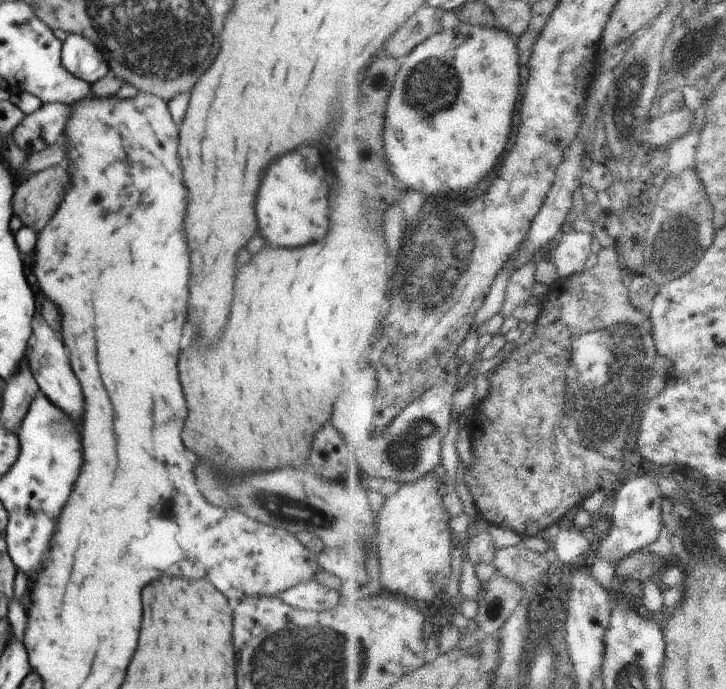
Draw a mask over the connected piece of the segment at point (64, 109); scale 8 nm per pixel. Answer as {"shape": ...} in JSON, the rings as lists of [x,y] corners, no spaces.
{"shape":[[[43,103],[39,109],[25,115],[11,138],[27,155],[43,151],[63,136],[64,121],[69,112],[68,105]]]}

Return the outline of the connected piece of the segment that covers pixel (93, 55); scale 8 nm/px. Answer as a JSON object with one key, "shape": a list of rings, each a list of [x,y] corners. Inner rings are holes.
{"shape":[[[72,33],[62,44],[62,64],[76,78],[92,85],[110,72],[105,56],[89,38]]]}

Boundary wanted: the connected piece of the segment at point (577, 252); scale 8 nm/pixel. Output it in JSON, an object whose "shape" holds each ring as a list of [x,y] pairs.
{"shape":[[[573,228],[566,230],[558,246],[552,252],[561,279],[567,279],[586,269],[586,262],[594,253],[592,240],[594,240],[592,233],[578,232]]]}

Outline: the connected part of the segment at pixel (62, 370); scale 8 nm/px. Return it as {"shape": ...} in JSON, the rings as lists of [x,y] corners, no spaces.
{"shape":[[[48,324],[34,328],[32,336],[34,336],[34,346],[27,348],[27,362],[40,392],[44,393],[58,408],[66,410],[66,414],[70,414],[74,420],[78,420],[82,416],[84,398],[82,398],[78,378],[74,376],[74,372],[70,368],[70,360],[66,356],[66,348],[64,348],[62,340],[56,336],[56,332]]]}

